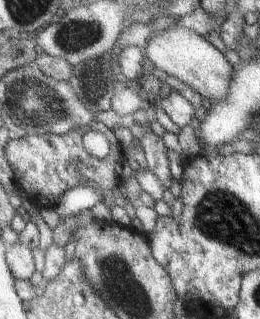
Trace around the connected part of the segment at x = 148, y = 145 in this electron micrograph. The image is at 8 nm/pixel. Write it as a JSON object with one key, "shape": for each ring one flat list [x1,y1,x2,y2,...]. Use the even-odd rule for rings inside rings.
{"shape":[[138,109,133,114,133,119,134,123,143,126,143,136,141,136,139,145,145,158,145,170,149,170,167,190,172,178,167,166,170,163,165,154,167,148,162,144,161,138,153,134,153,130,149,127,151,122,147,120,142,109]]}

